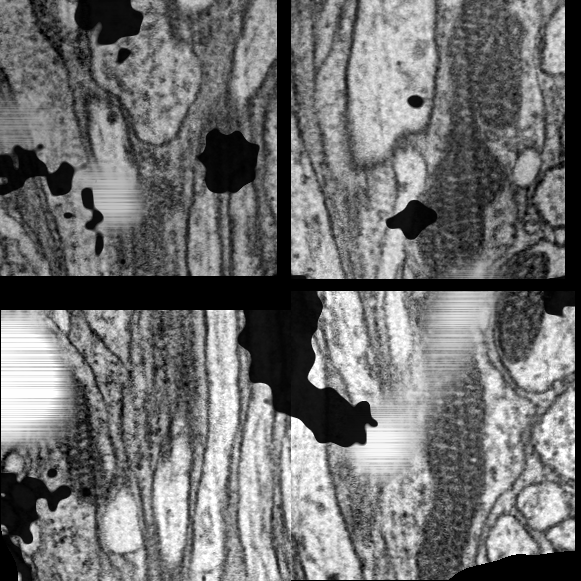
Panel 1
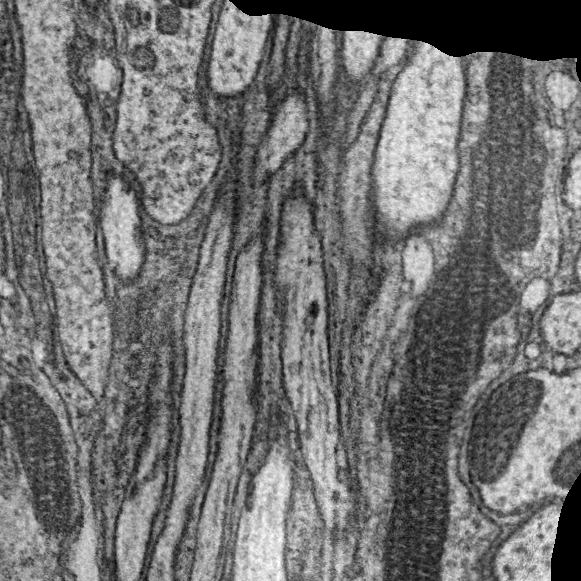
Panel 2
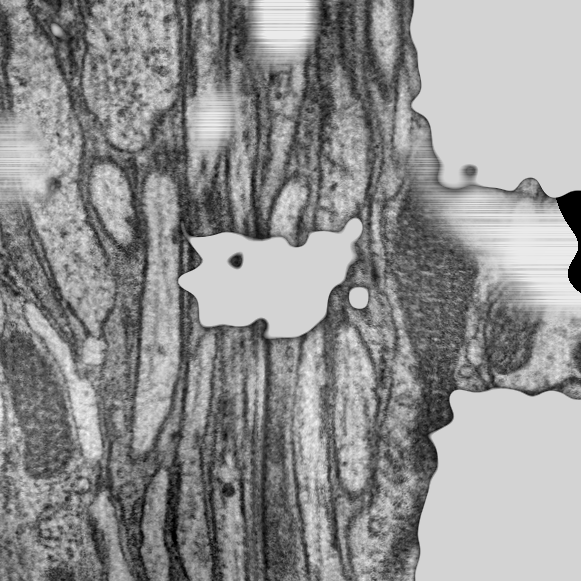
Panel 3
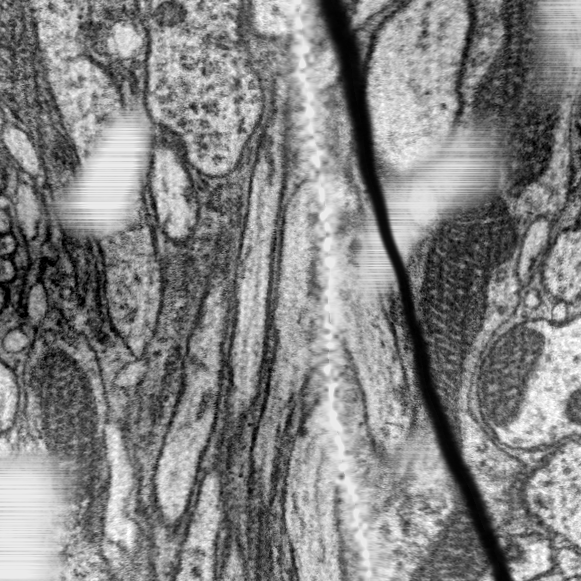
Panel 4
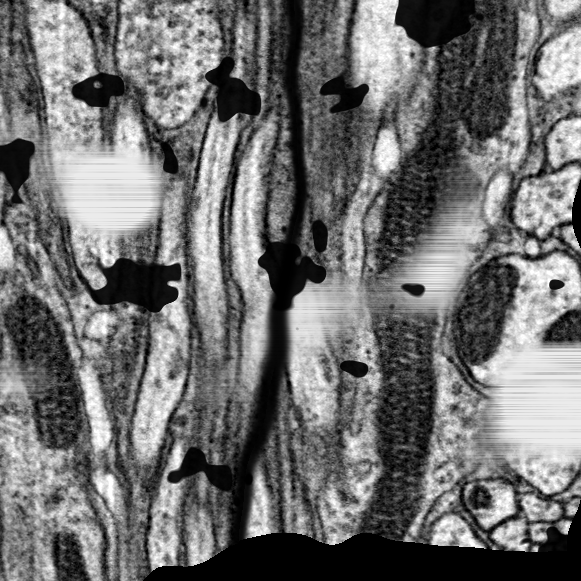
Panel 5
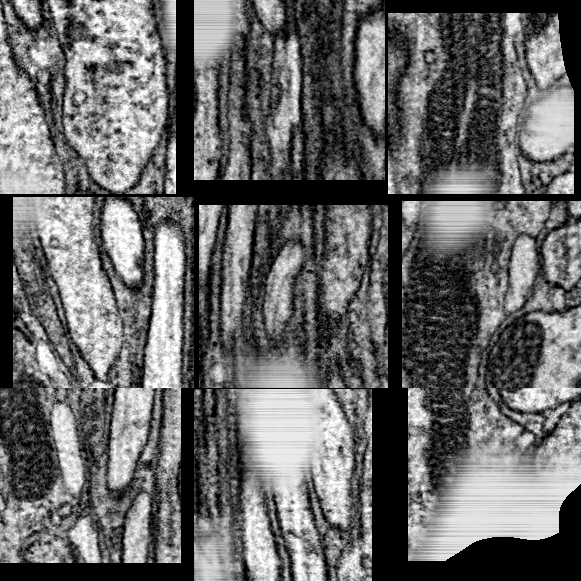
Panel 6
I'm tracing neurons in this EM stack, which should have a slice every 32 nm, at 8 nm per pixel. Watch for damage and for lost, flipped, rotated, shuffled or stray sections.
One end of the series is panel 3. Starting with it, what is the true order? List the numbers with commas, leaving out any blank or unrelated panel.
3, 6, 5, 4, 2, 1

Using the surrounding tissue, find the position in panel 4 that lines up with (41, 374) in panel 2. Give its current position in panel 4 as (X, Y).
(80, 335)

